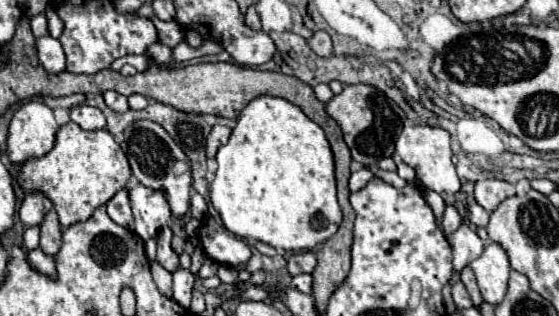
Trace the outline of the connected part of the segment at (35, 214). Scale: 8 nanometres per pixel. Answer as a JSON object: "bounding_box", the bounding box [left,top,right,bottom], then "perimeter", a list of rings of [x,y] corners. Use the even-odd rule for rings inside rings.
{"bounding_box":[20,193,52,227],"perimeter":[[[34,193],[24,197],[24,203],[20,207],[20,219],[26,227],[32,225],[40,225],[44,215],[52,209],[52,201],[48,197],[44,197],[42,193]]]}

